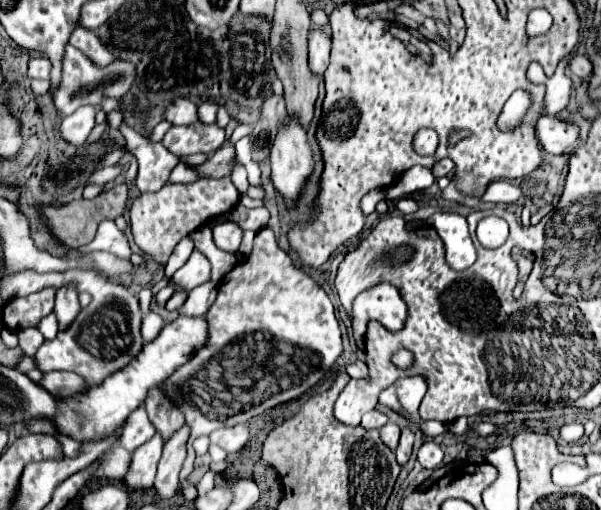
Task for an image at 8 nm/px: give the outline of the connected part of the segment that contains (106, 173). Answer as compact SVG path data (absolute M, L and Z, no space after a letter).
M112 164L112 166L106 166L104 170L98 170L90 182L98 182L98 184L106 184L106 182L112 182L122 172L122 166Z

